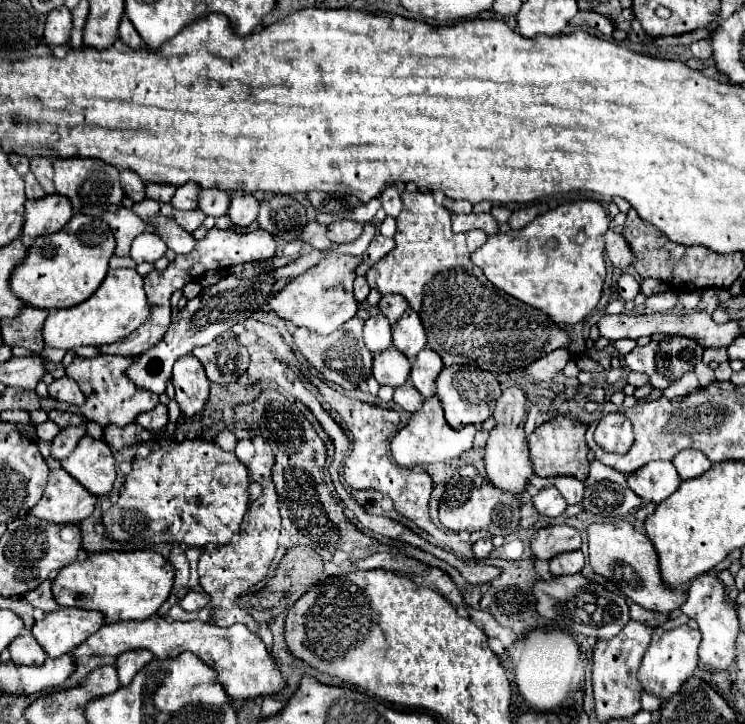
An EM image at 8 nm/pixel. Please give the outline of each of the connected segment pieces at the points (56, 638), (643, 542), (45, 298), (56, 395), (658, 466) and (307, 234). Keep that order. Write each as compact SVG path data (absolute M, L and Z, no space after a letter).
M62 607L54 613L44 615L32 627L32 635L42 649L52 657L72 653L92 633L104 625L104 615L98 611L82 611L76 607Z
M620 519L616 523L594 523L588 527L588 559L592 569L614 581L620 583L622 593L626 597L630 597L634 603L650 609L650 611L658 611L662 615L670 615L674 609L678 609L688 593L686 589L670 589L662 583L662 575L660 575L660 561L658 561L658 553L654 549L654 545L650 543L650 539L636 531L628 521Z
M74 215L68 223L68 229L60 229L54 235L36 237L36 243L30 247L28 257L12 273L12 291L26 305L52 309L52 307L74 307L86 301L104 281L108 271L108 261L114 255L114 233L108 223L100 217Z
M70 377L54 379L48 385L48 395L58 401L66 401L70 405L82 405L82 391L78 389L78 383L74 383Z
M652 461L646 469L628 477L630 489L646 503L662 503L680 487L680 483L682 479L670 461Z
M310 221L306 231L302 231L302 241L312 245L314 249L320 249L320 251L328 251L332 247L330 239L326 237L326 227L320 225L318 221Z

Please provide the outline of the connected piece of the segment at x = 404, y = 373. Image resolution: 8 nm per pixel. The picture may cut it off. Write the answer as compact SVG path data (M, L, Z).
M390 347L386 353L374 357L374 369L372 369L376 381L380 385L400 387L408 381L410 375L410 361L398 353L398 349Z

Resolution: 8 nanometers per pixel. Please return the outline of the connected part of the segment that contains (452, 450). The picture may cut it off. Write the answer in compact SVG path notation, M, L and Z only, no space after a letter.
M430 397L430 399L426 399L424 407L412 415L410 423L396 433L396 437L390 443L390 449L392 449L392 455L398 465L416 467L416 465L450 461L450 459L460 457L464 451L468 451L472 447L474 435L476 435L474 425L468 425L462 431L450 429L450 425L446 425L446 419L442 417L442 405L438 405L438 397Z

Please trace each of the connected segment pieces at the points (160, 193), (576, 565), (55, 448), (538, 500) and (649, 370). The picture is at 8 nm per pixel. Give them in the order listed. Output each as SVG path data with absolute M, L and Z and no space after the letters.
M146 185L146 197L162 203L170 203L176 187L174 185Z
M566 551L560 553L556 557L552 557L550 563L550 573L552 575L570 575L570 573L578 573L584 567L584 553L582 551Z
M86 423L78 425L78 427L62 429L52 441L52 457L56 457L56 459L68 457L84 435L86 435Z
M544 487L540 489L534 497L532 497L532 503L536 507L536 511L540 515L546 515L546 517L558 517L564 513L566 509L566 501L564 497L560 495L560 491L556 487Z
M652 341L644 347L634 347L631 352L625 355L626 365L628 366L629 361L632 361L632 369L650 377L656 371L656 367L654 367L656 353L658 353L658 343L656 341Z

